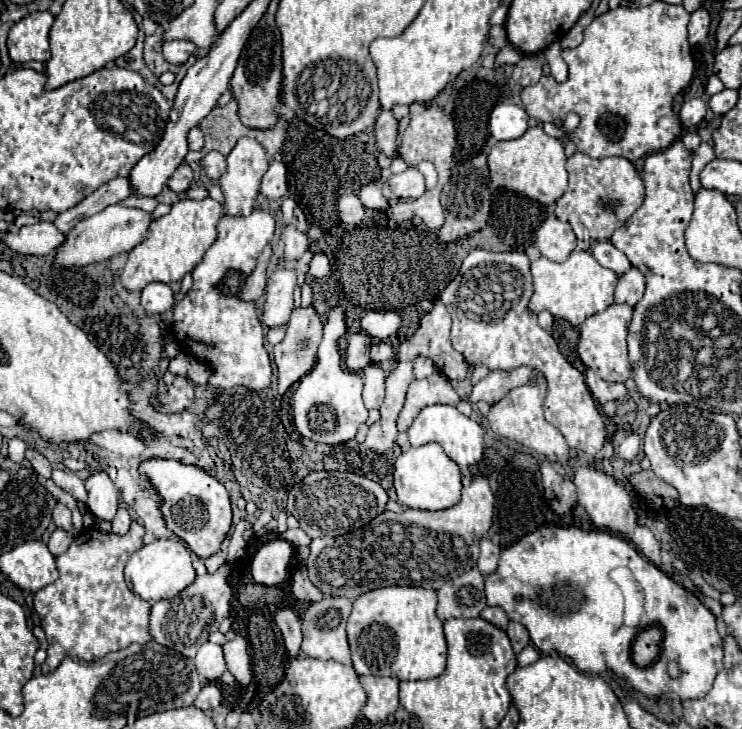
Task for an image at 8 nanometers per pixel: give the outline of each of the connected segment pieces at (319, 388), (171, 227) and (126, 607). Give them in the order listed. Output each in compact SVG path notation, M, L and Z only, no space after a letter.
M337 306L329 312L323 340L317 352L315 368L299 380L293 394L293 420L301 436L321 442L321 444L343 444L355 438L357 428L367 420L367 408L361 400L363 376L359 372L349 372L341 366L341 356L337 350L337 338L345 334L343 310Z
M213 198L203 200L181 200L173 204L171 212L163 218L153 220L149 236L137 244L127 258L125 270L121 274L121 284L129 290L143 290L151 282L179 282L187 272L193 272L193 268L201 262L205 250L215 242L217 238L217 222L223 216L223 206L215 202Z
M131 522L129 532L123 536L99 528L83 528L67 552L57 556L59 578L35 592L33 602L49 640L47 660L41 666L43 674L53 672L65 656L93 662L133 642L145 644L151 640L151 604L133 594L123 572L131 554L143 546L143 534L145 528L139 522Z

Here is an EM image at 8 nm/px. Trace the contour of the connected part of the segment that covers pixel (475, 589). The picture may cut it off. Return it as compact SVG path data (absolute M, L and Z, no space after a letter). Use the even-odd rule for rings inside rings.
M477 568L461 574L455 580L447 580L439 590L437 616L441 620L449 618L475 618L481 614L485 604L483 574Z

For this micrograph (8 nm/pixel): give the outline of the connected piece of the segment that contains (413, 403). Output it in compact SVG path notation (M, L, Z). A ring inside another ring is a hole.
M435 372L429 378L423 380L413 380L407 392L407 400L405 406L399 414L399 422L397 428L399 432L409 430L411 422L415 420L415 416L431 404L451 404L457 406L461 402L461 396L455 392L455 388L451 386L451 382L447 380L447 376Z

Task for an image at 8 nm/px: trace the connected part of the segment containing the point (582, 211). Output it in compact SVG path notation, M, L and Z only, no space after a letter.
M575 152L567 160L569 190L557 200L555 214L559 220L571 224L579 242L599 242L609 240L611 234L633 216L633 212L643 204L645 188L635 166L623 156L611 158L591 158L587 154Z

